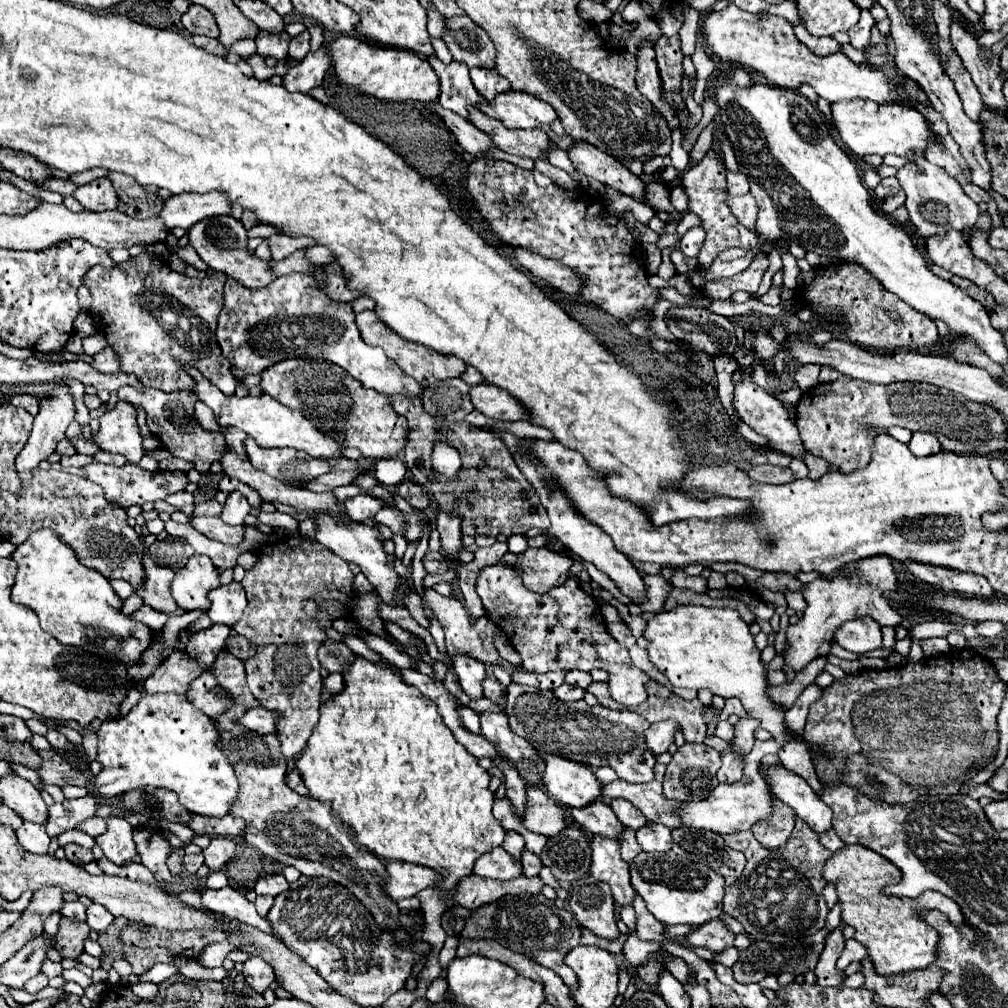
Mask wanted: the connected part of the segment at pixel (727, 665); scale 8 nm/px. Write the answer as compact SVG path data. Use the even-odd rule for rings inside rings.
M679 604L673 610L663 610L647 620L643 638L649 642L649 660L669 678L673 686L707 688L723 698L739 698L751 718L757 718L765 730L773 734L779 744L789 742L783 726L785 712L767 700L765 668L759 660L749 626L731 608L707 608Z

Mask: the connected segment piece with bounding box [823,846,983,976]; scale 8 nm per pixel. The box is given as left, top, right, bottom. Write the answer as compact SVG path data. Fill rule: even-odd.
M847 846L833 854L831 860L827 860L823 870L825 880L837 882L837 894L841 902L841 918L845 924L855 928L855 940L867 946L869 958L873 960L873 966L879 974L899 974L899 972L913 972L919 968L927 968L935 962L935 948L939 944L939 932L931 928L923 918L921 912L927 910L939 910L943 912L959 932L971 940L977 942L983 938L983 934L977 928L971 928L967 924L961 908L947 896L939 892L923 892L919 898L897 898L883 894L883 888L887 884L897 884L901 880L899 868L891 864L889 860L883 860L877 852L871 852L863 846Z

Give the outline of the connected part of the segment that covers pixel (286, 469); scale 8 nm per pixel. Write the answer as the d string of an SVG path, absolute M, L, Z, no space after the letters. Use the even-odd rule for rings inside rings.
M251 436L245 438L245 450L255 468L291 486L301 486L303 482L309 482L331 470L329 464L325 464L323 460L315 460L305 452L303 452L303 468L301 468L301 464L297 464L301 460L301 454L297 450L293 448L263 450L255 444L255 440L251 440Z

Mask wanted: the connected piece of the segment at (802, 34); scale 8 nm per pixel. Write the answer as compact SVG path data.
M795 26L795 36L811 50L815 52L817 56L827 56L827 54L833 54L833 52L841 52L841 44L831 38L831 36L811 36L803 26Z

